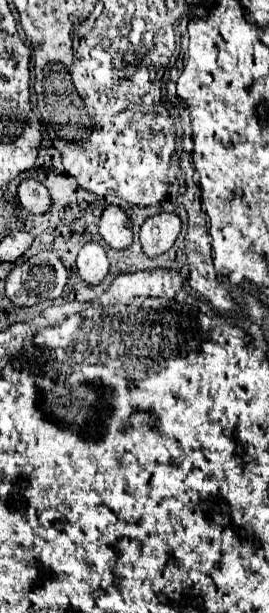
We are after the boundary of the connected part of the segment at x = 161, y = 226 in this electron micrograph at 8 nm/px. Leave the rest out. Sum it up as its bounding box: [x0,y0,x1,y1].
[139,212,181,258]

